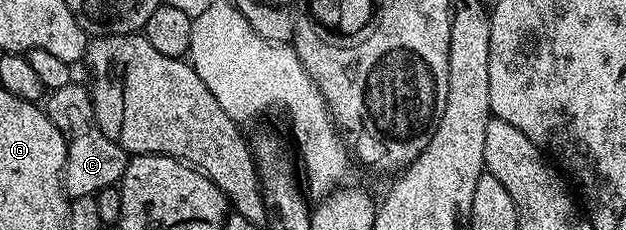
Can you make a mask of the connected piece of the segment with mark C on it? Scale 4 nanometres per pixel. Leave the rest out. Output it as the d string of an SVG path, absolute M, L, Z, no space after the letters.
M72 80L64 88L49 91L44 109L52 124L60 128L67 140L66 169L62 171L62 185L66 187L70 198L98 195L102 189L122 181L128 155L117 142L104 136L99 128L94 115L94 101L90 99L90 91L85 85L81 86L78 80Z

